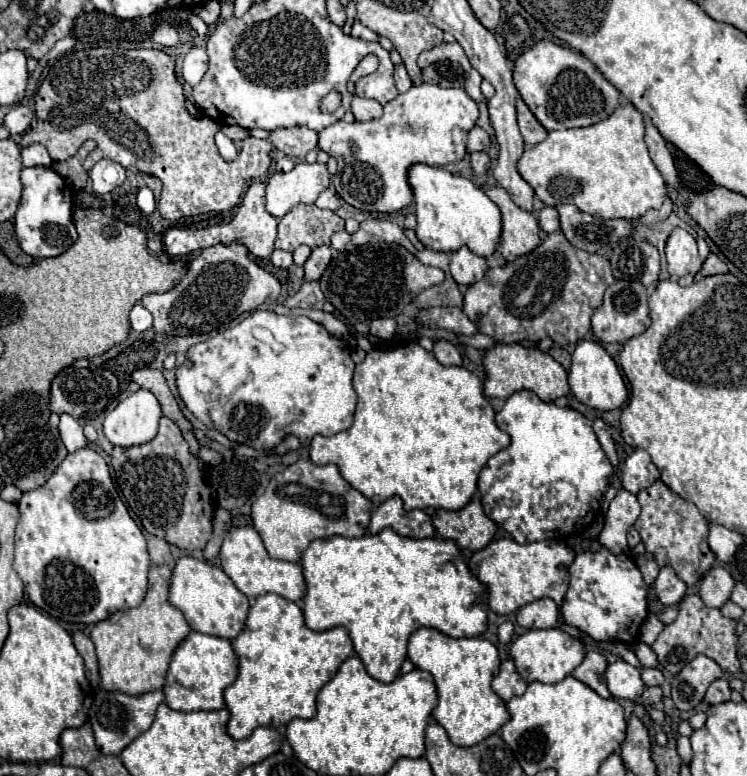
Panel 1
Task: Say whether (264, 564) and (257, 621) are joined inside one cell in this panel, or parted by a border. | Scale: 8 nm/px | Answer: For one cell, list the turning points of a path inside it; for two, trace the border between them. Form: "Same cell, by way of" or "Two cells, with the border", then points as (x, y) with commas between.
Two cells, with the border (252, 600), (266, 593), (276, 593), (276, 595), (280, 595), (284, 599), (300, 603)

